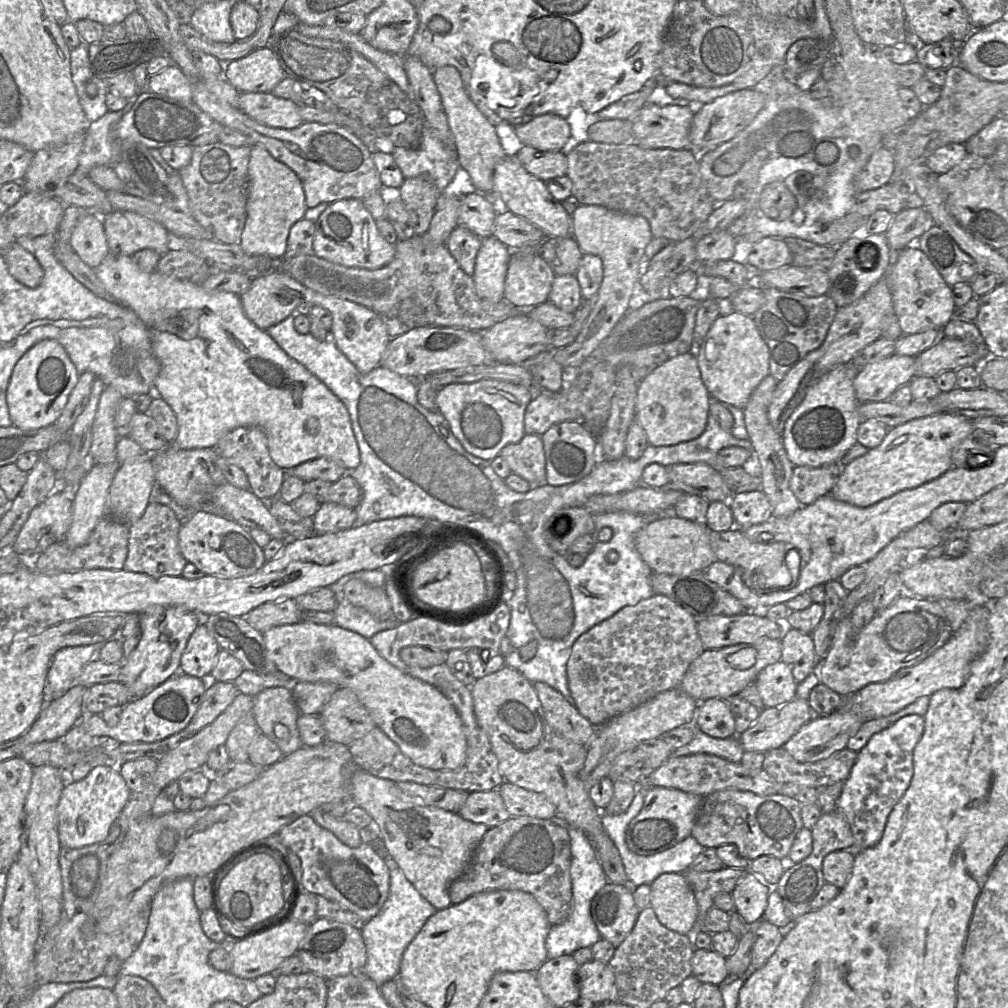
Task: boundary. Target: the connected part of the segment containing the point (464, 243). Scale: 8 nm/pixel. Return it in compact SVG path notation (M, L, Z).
M457 225L446 241L446 246L460 268L469 276L475 271L477 253L482 239L467 228Z

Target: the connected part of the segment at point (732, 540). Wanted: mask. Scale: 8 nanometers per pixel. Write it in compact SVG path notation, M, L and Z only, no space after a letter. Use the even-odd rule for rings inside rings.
M733 527L728 531L711 531L710 545L717 561L737 566L743 571L743 579L750 588L755 587L755 583L765 589L790 584L790 573L785 564L785 555L794 547L789 543L762 544L753 542L740 529Z

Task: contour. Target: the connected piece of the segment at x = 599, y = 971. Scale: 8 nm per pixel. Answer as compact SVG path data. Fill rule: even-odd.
M592 960L579 967L576 974L580 997L600 1005L614 1001L615 975L609 963Z

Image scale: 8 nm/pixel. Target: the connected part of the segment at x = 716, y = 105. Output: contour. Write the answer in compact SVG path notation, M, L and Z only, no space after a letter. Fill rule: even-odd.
M756 88L732 92L704 104L697 113L693 113L689 130L690 148L698 154L716 149L745 129L762 110L764 104L765 94Z

